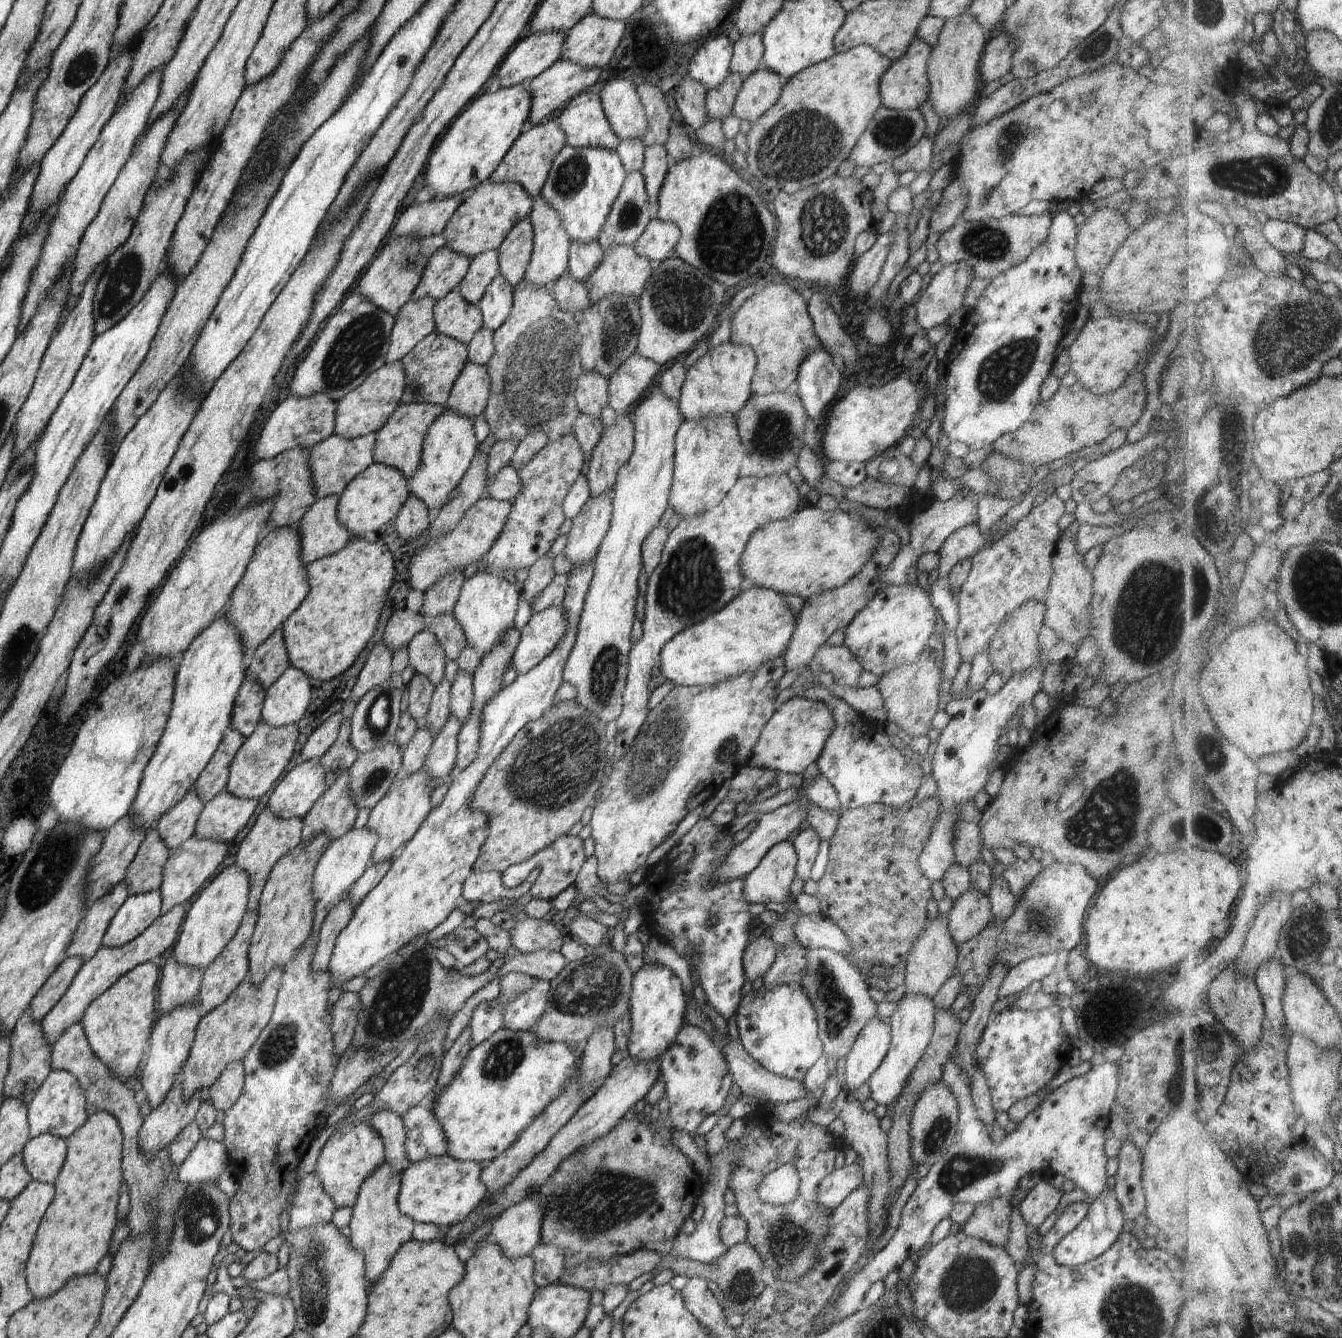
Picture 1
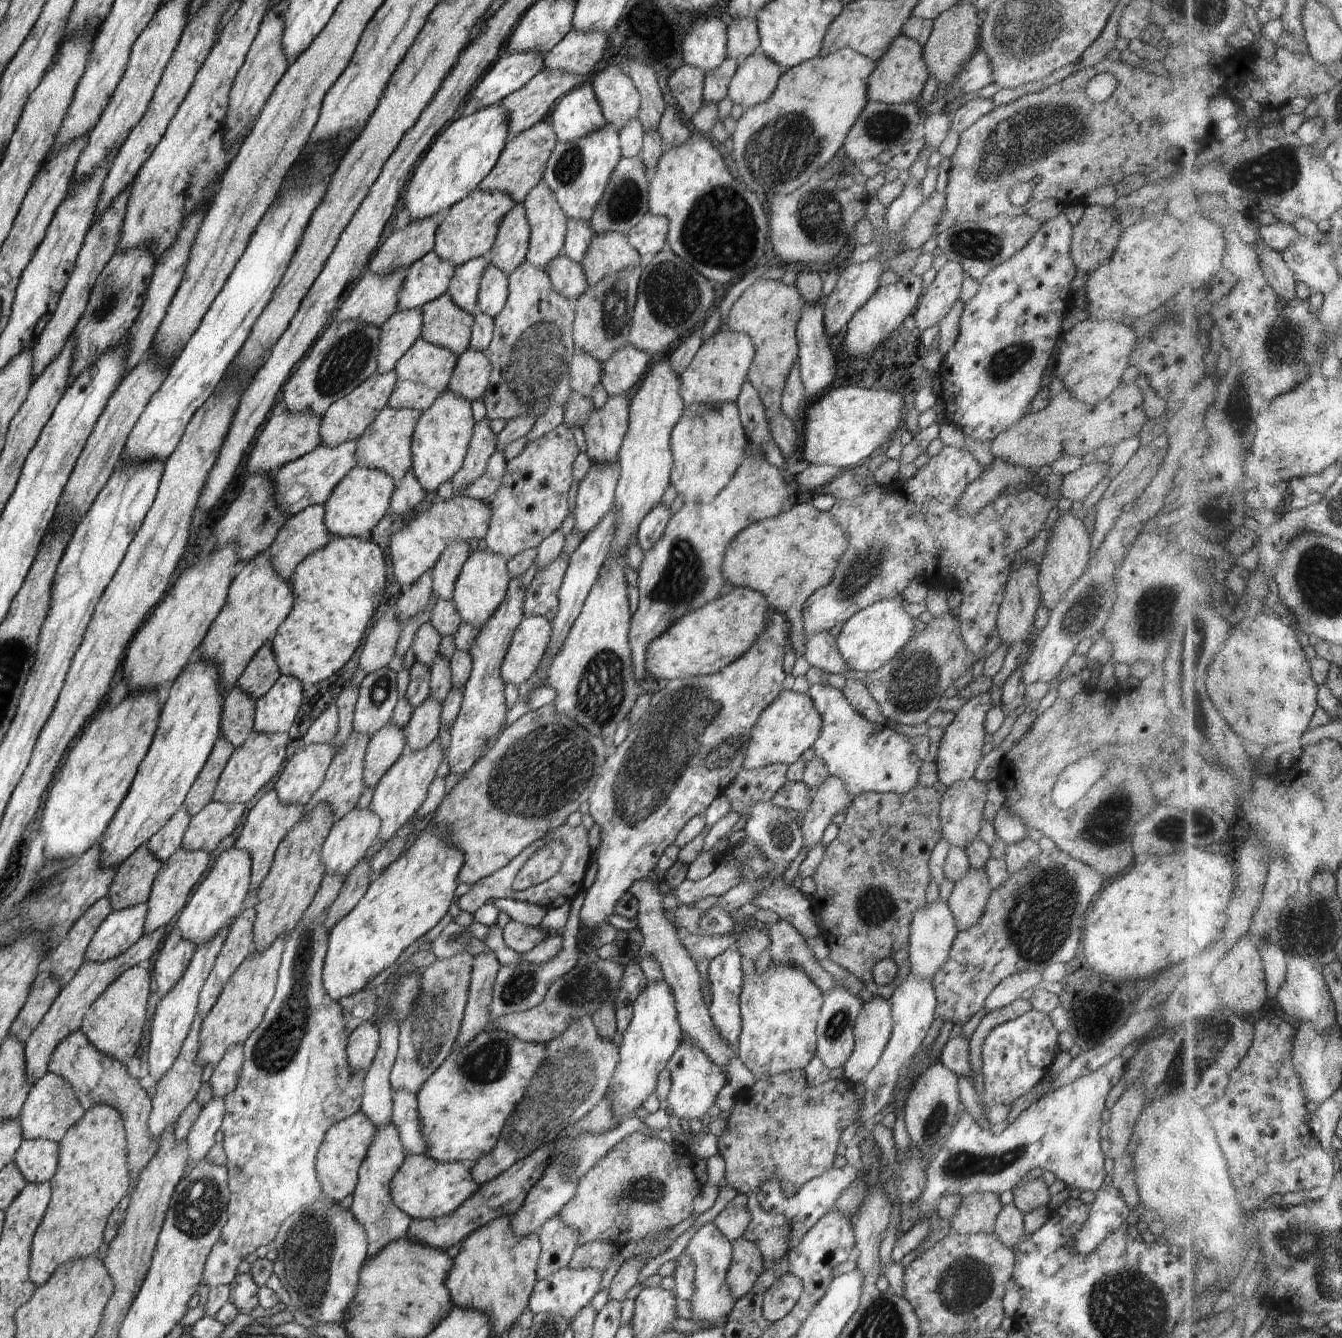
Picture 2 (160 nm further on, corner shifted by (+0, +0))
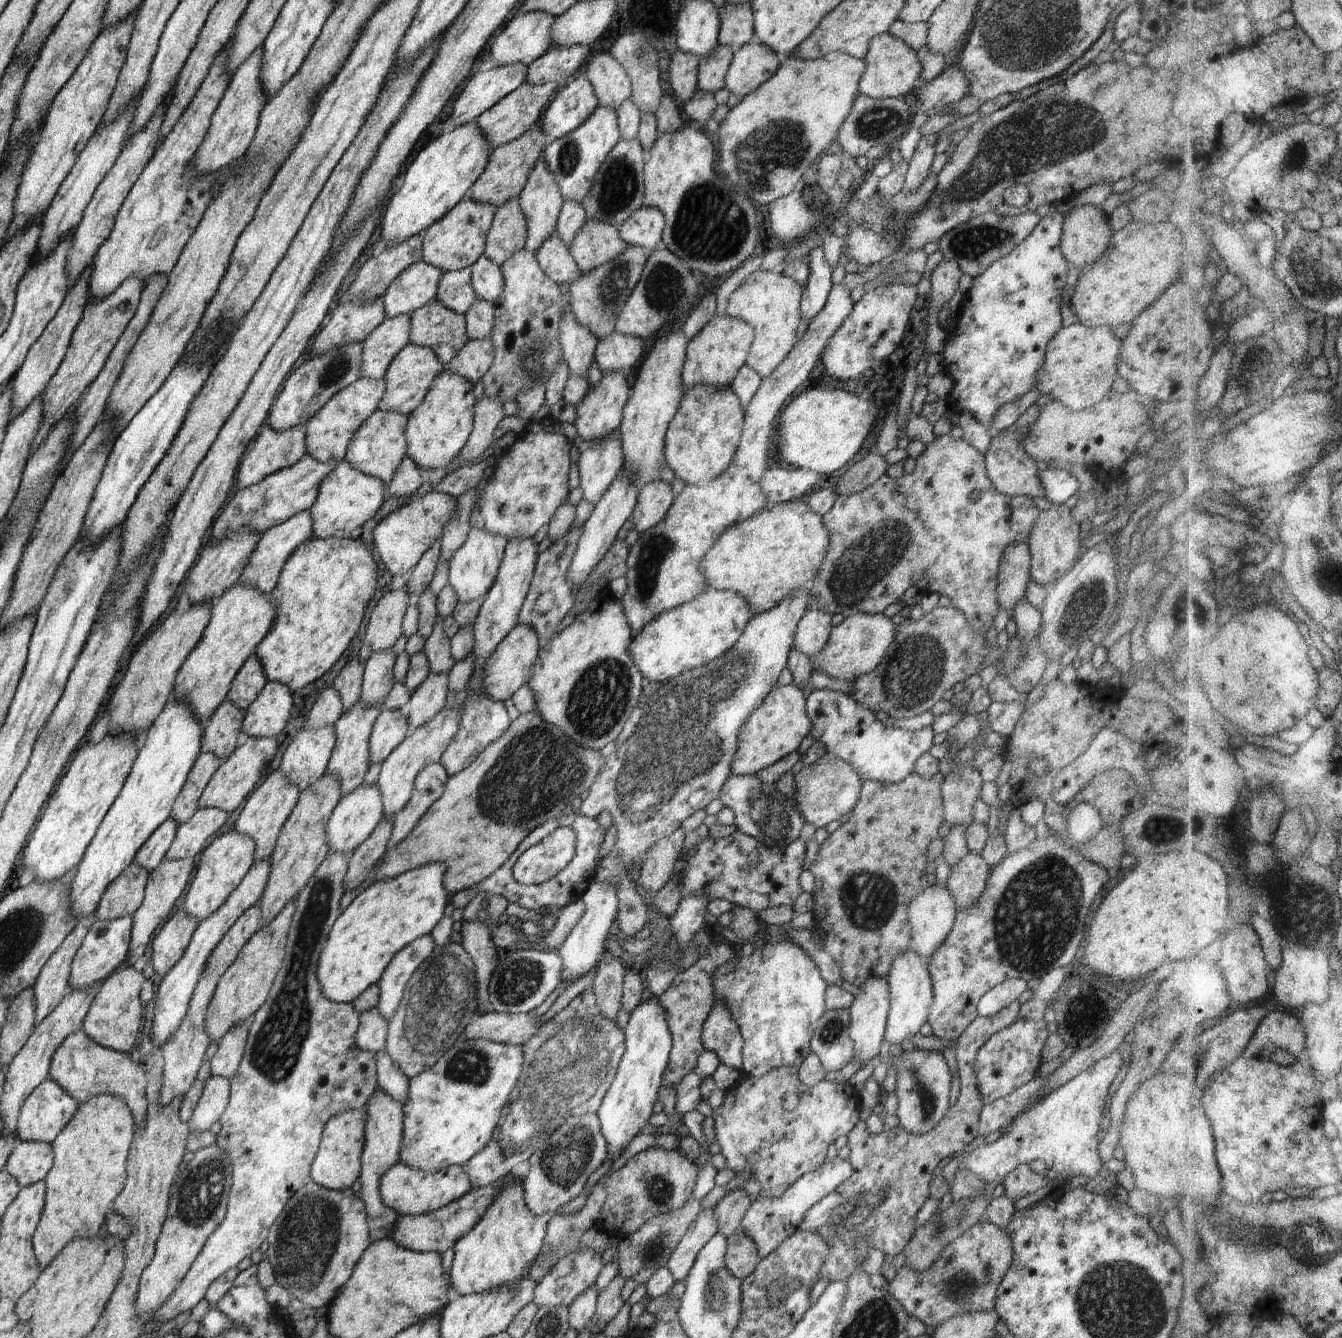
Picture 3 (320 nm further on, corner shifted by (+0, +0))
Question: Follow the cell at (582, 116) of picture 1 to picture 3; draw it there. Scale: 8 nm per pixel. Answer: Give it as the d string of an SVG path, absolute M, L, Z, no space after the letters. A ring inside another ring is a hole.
M584 73L580 74L554 96L542 116L542 130L550 140L570 134L599 105L596 93Z

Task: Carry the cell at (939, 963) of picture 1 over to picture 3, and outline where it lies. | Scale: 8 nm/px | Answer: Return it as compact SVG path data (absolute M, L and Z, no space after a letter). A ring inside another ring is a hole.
M938 883L928 885L908 903L908 916L911 928L910 948L916 951L924 961L928 961L949 935L957 913L958 908L948 888Z

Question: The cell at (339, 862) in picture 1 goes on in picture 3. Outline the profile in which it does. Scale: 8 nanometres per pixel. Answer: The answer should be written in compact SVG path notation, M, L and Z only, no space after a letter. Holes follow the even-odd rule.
M362 783L352 792L345 794L333 808L327 822L327 841L332 851L351 854L357 846L370 836L384 816L380 789L376 783Z

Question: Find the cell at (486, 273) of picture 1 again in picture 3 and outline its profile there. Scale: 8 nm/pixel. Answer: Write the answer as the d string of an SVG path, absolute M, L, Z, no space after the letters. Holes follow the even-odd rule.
M471 267L442 274L435 298L446 308L466 314L477 299L471 285Z

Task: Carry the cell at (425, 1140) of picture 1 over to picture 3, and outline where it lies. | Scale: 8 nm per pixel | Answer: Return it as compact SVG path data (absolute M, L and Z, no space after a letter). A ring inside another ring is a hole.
M378 1051L374 1056L379 1088L394 1100L401 1102L403 1106L407 1099L410 1078L398 1068L398 1065L395 1065L386 1051Z

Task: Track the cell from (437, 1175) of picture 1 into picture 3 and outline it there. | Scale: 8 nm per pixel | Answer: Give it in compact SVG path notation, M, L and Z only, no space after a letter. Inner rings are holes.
M398 1161L391 1166L380 1179L380 1196L387 1207L394 1209L399 1215L421 1215L446 1206L470 1192L468 1175L460 1165L450 1165L433 1173L410 1168Z

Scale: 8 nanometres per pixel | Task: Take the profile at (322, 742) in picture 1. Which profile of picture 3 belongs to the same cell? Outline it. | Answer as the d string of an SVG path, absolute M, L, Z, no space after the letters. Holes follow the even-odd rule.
M333 686L328 687L320 693L320 698L310 708L305 728L318 730L328 725L333 726L343 711L343 702L338 691Z

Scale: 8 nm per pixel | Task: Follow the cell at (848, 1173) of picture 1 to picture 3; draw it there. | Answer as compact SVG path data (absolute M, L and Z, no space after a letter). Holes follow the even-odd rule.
M841 1157L825 1158L825 1161L812 1172L795 1180L780 1196L766 1196L752 1199L748 1210L743 1214L740 1230L758 1246L760 1258L774 1252L774 1249L801 1226L804 1213L821 1198L834 1192L838 1186L850 1178L853 1168L850 1161Z

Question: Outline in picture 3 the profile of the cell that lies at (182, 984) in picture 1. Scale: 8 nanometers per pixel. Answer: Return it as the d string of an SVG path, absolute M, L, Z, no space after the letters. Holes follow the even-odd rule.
M182 906L166 921L152 941L154 971L163 977L182 958L197 923Z

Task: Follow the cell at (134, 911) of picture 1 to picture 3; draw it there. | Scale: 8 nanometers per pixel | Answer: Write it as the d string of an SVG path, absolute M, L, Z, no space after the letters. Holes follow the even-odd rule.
M131 916L111 921L96 920L92 923L71 964L69 986L72 989L90 989L99 981L104 981L127 962L132 925Z

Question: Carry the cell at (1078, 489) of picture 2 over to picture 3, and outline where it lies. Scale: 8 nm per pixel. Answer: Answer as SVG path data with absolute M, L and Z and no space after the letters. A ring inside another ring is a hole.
M1057 466L1052 469L1038 469L1037 477L1043 488L1043 497L1053 505L1063 504L1073 494L1078 493L1078 479L1076 479L1073 471L1067 467Z

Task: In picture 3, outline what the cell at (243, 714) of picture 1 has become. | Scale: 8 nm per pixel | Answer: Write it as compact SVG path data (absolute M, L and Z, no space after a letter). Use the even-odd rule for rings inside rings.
M224 700L203 726L201 753L216 755L222 762L238 746L241 724L246 709L240 710L233 702Z

